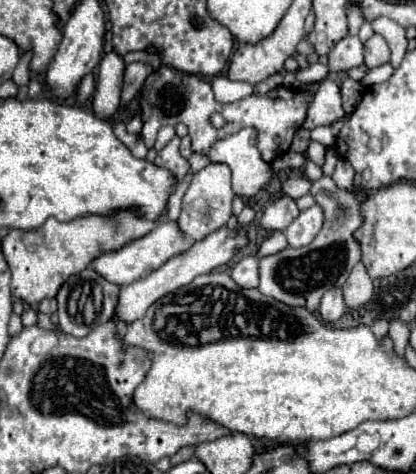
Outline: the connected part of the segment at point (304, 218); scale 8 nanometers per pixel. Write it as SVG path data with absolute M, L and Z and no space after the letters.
M314 205L310 209L302 211L298 215L298 219L292 221L290 227L284 231L288 245L290 247L304 247L306 243L310 243L318 235L318 231L322 229L322 223L324 223L324 211L320 205Z

